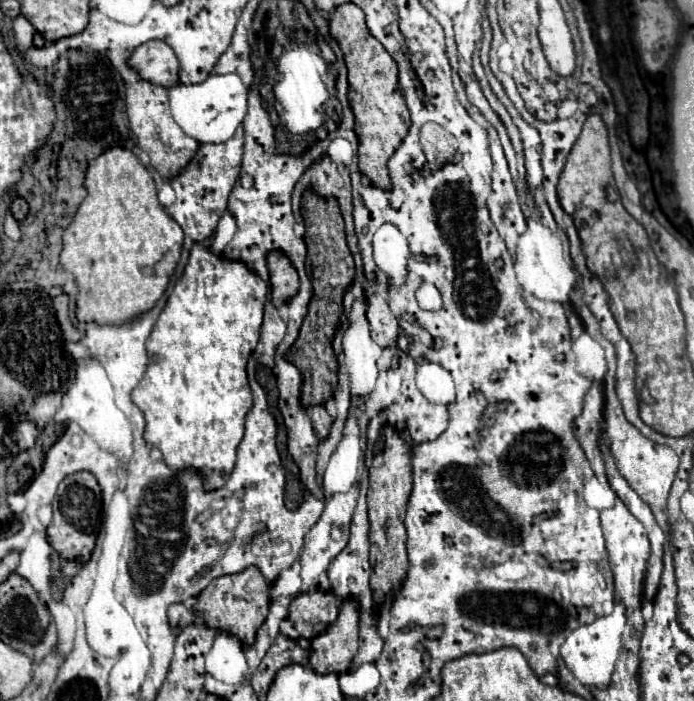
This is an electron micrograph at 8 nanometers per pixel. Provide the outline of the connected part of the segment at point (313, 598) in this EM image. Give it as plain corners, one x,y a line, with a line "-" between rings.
325,591
299,593
289,605
289,621
305,639
313,639
325,633
327,627
337,619
337,613
337,597

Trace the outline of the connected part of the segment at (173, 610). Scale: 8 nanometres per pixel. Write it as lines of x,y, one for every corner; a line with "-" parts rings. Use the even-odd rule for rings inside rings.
181,603
171,605
169,611
167,611
167,615
169,615
169,625
171,625
171,627
179,627
179,629
183,629
183,627
187,627
187,625
193,625
193,623
195,623
195,617
197,617
191,609
187,609
187,607
181,605

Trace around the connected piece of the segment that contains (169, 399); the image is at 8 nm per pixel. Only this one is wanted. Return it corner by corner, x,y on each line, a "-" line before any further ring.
195,243
183,277
161,311
149,343
149,367
141,383
133,389
133,403
145,413
145,441
159,447
163,459
173,469
193,467
205,477
207,489
223,487
235,465
235,451
243,439
245,415
253,405
253,395
247,383
247,359
259,341
263,321
263,305
267,283
253,273
243,261
233,261
215,255
203,243

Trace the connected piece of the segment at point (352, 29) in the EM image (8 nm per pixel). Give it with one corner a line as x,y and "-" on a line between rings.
343,3
331,11
329,35
339,43
345,57
345,65
349,69
347,97
355,115
355,133
359,139
359,169
371,179
373,185
389,189
391,181
387,161
401,145
403,137
411,127
409,109
397,85
397,63
369,33
365,25
365,15
355,3

